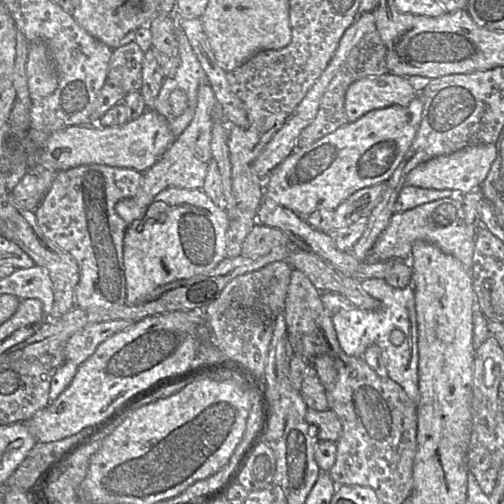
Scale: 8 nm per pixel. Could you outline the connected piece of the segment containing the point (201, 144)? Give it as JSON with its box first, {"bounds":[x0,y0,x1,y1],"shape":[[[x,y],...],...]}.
{"bounds":[116,82,216,227],"shape":[[[208,82],[202,83],[198,88],[197,105],[189,125],[158,160],[142,173],[142,181],[137,193],[133,197],[123,199],[116,206],[116,213],[128,227],[145,214],[153,198],[162,190],[169,187],[184,189],[202,188],[209,162],[212,159],[210,143],[216,102],[210,84]]]}

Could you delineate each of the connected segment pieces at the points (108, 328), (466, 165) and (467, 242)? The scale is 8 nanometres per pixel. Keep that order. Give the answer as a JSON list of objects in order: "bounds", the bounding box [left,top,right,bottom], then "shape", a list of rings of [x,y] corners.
[{"bounds":[65,320,135,365],"shape":[[[114,320],[85,326],[69,338],[65,347],[66,361],[81,365],[95,352],[99,344],[126,330],[133,323],[135,322],[130,320]]]},{"bounds":[405,144,496,194],"shape":[[[494,144],[466,147],[448,155],[432,158],[416,166],[406,176],[405,185],[425,189],[458,190],[466,194],[481,187],[495,158],[496,146]]]},{"bounds":[371,198,477,272],"shape":[[[442,198],[430,203],[420,205],[411,210],[394,213],[390,218],[389,224],[375,242],[371,257],[380,260],[403,260],[409,261],[412,246],[416,241],[426,241],[437,246],[446,254],[458,259],[465,268],[471,272],[472,257],[475,245],[477,228],[471,227],[465,220],[463,204],[451,198]]]}]

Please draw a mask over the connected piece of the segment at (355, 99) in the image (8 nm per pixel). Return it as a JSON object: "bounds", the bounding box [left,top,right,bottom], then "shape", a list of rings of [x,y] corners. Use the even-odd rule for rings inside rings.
{"bounds":[345,73,418,122],"shape":[[[386,73],[353,82],[345,93],[345,112],[349,122],[366,113],[392,105],[407,105],[418,93],[408,79]]]}

